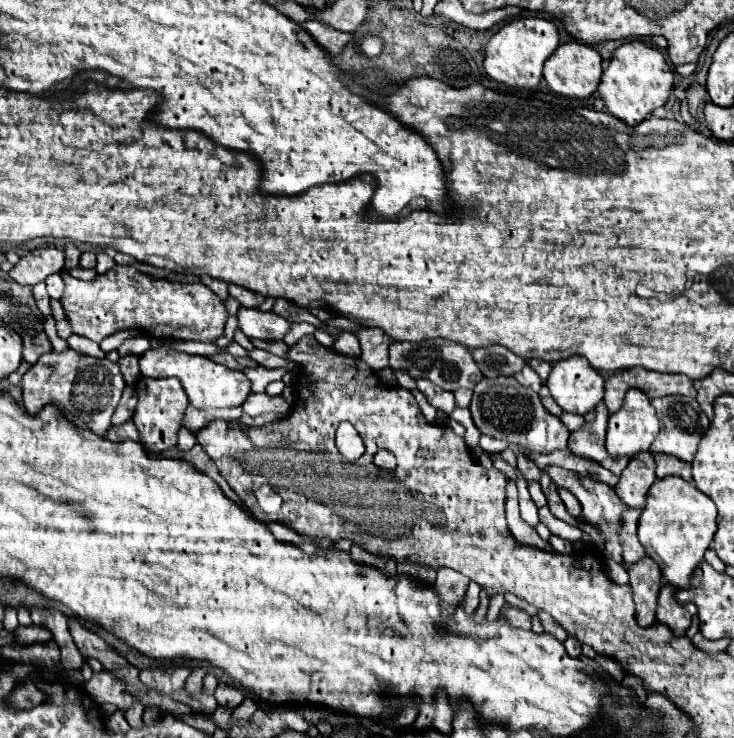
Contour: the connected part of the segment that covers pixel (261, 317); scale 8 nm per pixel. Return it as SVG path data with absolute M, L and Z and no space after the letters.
M240 309L238 325L246 337L264 339L264 341L282 341L290 331L290 323L276 313L262 313L258 309Z

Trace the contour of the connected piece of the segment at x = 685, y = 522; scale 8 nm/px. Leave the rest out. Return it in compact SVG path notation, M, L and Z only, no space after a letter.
M676 475L654 481L646 495L646 507L640 515L638 537L646 553L658 561L662 575L670 585L678 589L690 587L694 567L704 559L704 551L716 533L716 517L716 505L694 483Z

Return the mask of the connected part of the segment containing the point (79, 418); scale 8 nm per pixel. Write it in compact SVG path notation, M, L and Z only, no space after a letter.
M72 349L64 353L50 351L44 353L22 377L22 405L30 415L36 415L44 405L52 403L78 427L88 427L90 431L96 431L96 435L106 435L110 417L120 401L124 387L126 383L118 363L82 355Z

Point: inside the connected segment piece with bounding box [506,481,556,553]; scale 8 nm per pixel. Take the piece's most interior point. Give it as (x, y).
(522, 532)

